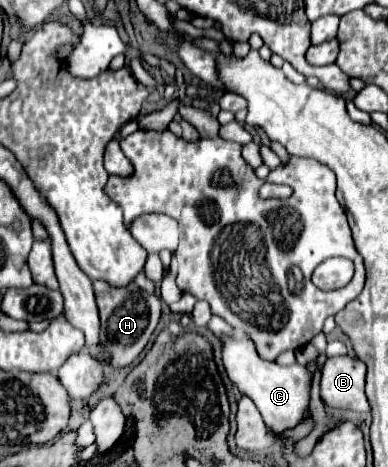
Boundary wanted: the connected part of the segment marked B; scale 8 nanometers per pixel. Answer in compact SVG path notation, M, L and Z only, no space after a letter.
M350 355L328 357L320 377L320 397L334 409L368 413L370 405L364 395L366 365Z

